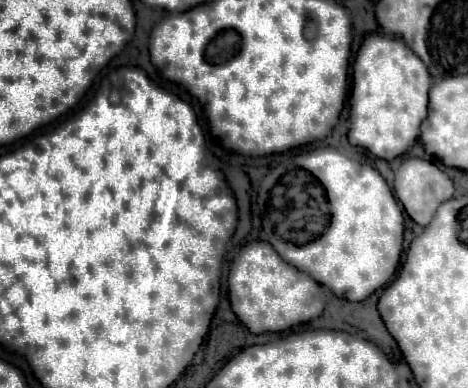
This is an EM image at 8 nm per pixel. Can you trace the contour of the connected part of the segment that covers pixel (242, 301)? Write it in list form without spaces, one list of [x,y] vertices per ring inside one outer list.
[[[269,242],[247,244],[229,268],[229,302],[239,320],[253,332],[281,332],[309,322],[323,312],[321,284],[307,272],[287,264]]]

